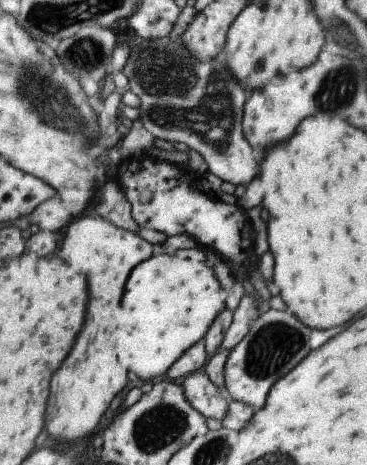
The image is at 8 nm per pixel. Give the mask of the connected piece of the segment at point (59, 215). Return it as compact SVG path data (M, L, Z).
M53 197L40 204L29 218L30 225L38 226L40 231L56 232L70 224L72 214L59 197Z

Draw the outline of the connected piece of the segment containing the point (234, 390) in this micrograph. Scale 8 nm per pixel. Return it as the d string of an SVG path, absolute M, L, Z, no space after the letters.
M273 309L260 315L252 327L246 337L240 340L239 344L229 352L223 374L228 397L252 408L262 409L273 385L308 356L308 352L310 352L310 328L306 328L290 311L282 312L282 310Z

